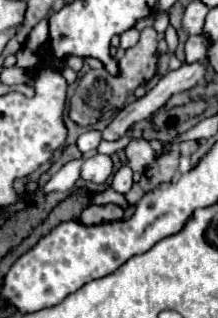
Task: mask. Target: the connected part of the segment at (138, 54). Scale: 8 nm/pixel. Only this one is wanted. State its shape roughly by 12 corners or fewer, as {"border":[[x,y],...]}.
{"border":[[141,31],[119,61],[121,75],[85,73],[69,119],[111,121],[129,93],[157,73],[157,31]]}

